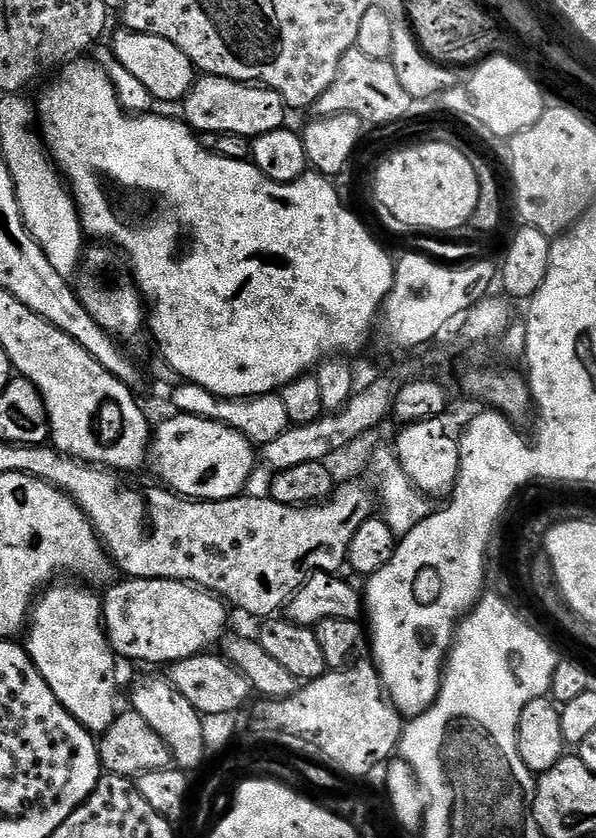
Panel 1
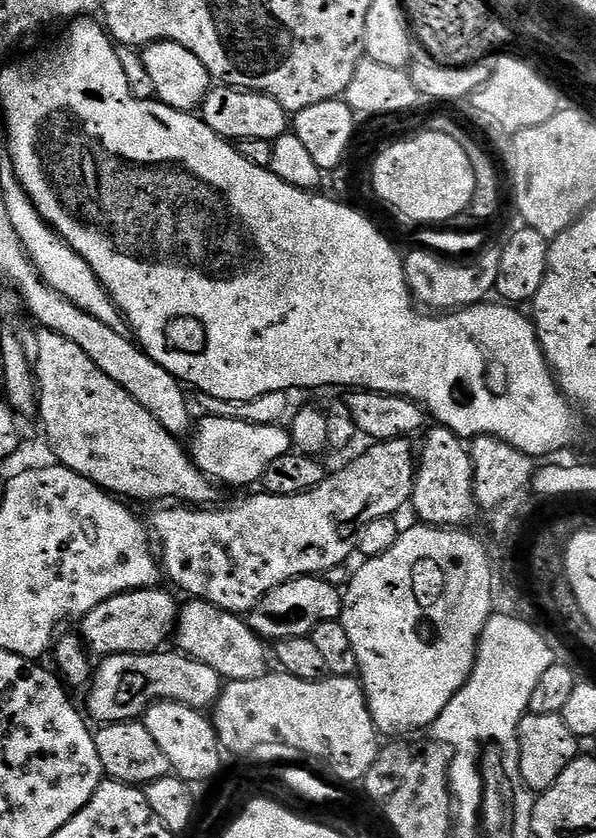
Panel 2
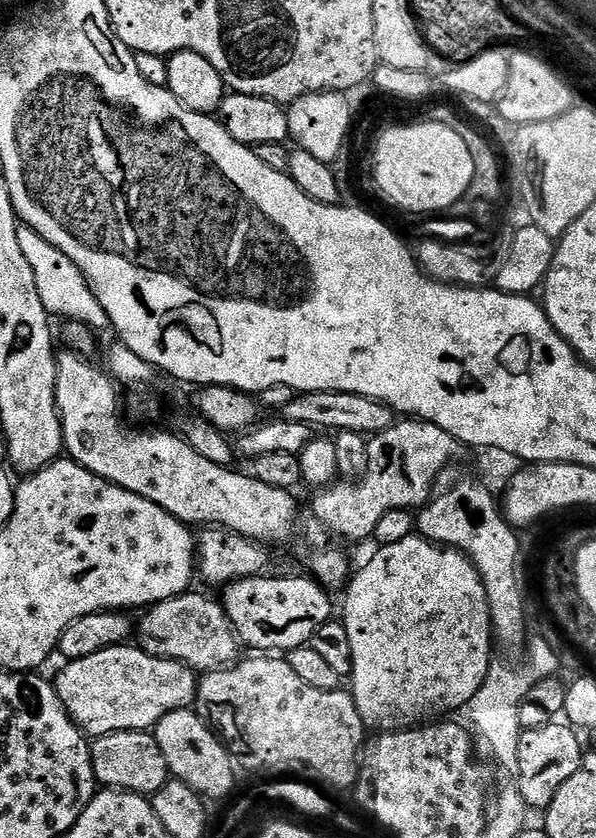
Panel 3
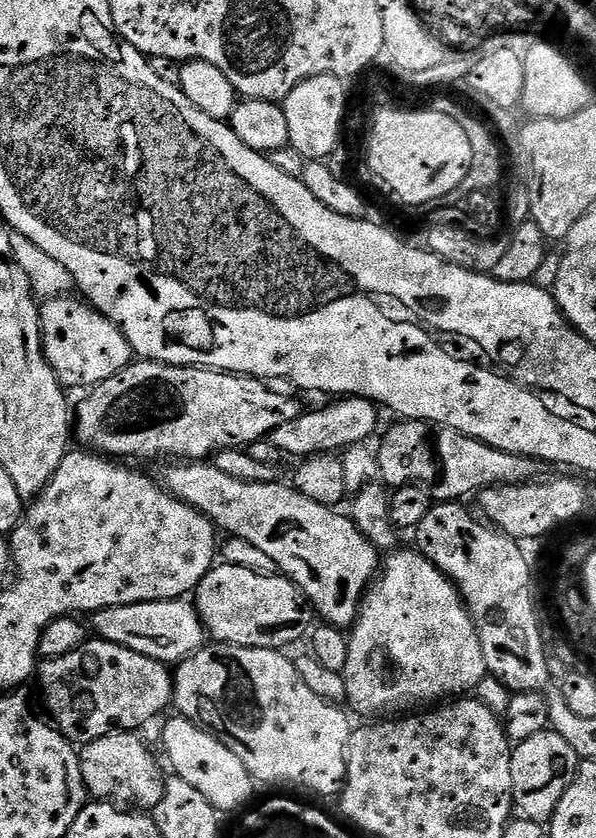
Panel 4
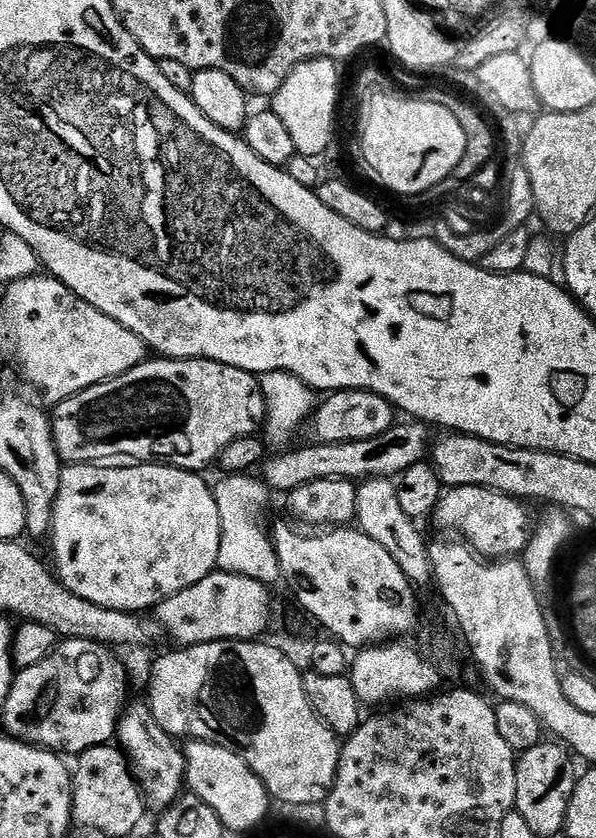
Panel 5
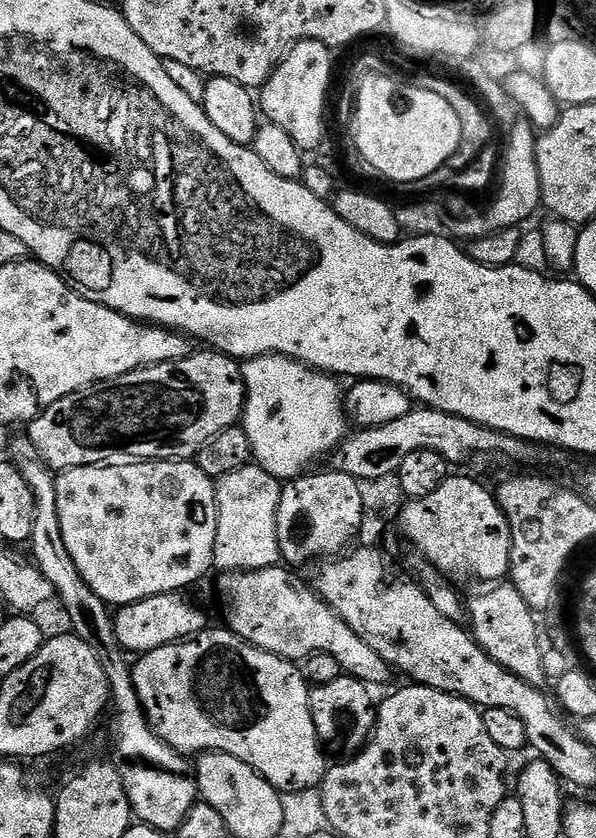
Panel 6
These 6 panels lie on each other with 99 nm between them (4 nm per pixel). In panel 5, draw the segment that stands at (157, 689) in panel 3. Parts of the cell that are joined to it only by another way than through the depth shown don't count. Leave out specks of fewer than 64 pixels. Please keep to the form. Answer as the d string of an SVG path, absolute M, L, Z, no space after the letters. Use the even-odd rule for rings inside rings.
M61 639L56 648L42 662L17 671L10 698L2 709L3 731L16 740L39 744L61 754L79 754L99 744L109 743L116 735L116 724L129 701L128 672L116 661L111 647L95 644L92 640Z

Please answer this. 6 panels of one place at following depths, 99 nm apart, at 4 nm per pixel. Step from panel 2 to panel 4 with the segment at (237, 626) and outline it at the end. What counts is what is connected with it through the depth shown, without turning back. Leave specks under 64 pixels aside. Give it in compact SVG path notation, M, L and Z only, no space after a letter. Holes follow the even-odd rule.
M184 598L110 606L95 612L91 620L91 627L94 632L96 627L95 635L99 639L126 650L134 650L134 654L154 658L169 666L175 666L186 657L193 656L206 643L206 629L196 613L196 605Z

